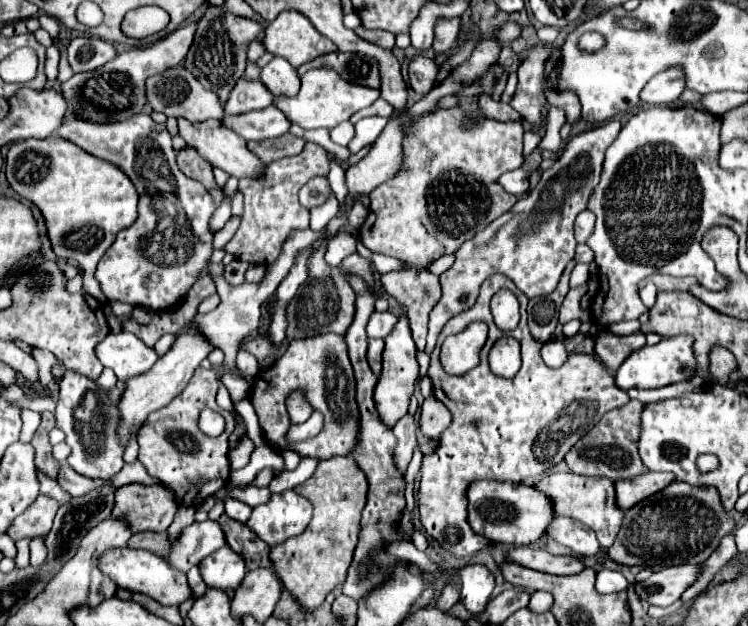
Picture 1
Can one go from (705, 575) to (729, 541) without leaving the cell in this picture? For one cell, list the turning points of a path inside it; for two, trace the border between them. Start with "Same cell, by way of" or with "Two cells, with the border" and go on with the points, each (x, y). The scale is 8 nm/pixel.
Same cell, by way of (721, 560)

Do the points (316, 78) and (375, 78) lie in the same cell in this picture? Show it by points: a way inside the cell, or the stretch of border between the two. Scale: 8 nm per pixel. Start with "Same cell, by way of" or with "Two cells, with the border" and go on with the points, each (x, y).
Two cells, with the border (300, 76), (303, 76), (311, 69), (327, 68), (337, 71), (341, 77), (344, 77), (351, 83), (380, 88)

